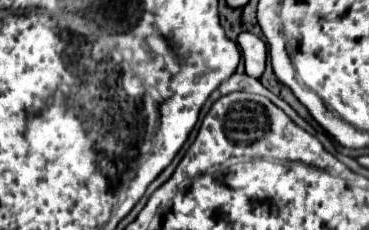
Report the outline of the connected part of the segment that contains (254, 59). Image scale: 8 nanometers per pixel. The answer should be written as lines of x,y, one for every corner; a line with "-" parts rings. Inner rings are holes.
242,32
238,38
236,38
236,44
240,48
240,52
244,52
244,68
246,68
246,74
252,76
252,78
260,78
264,68
266,68
266,44
250,34
250,32

